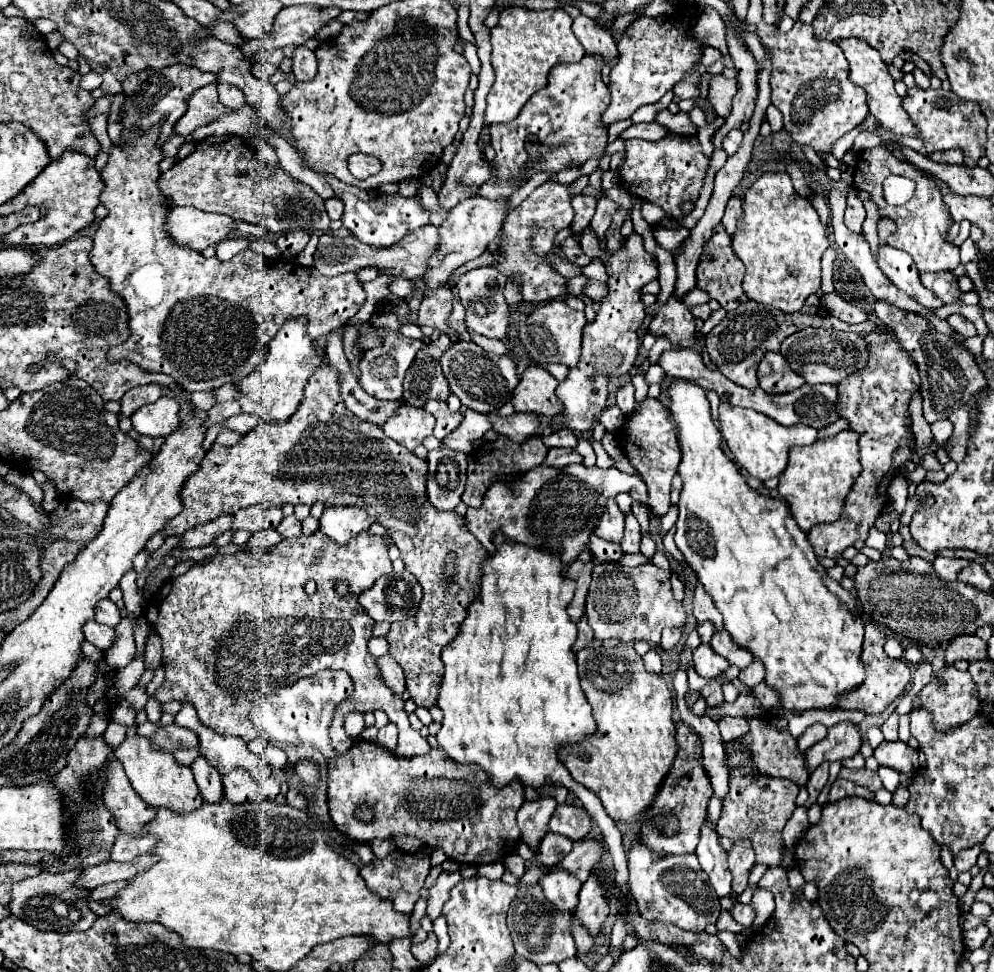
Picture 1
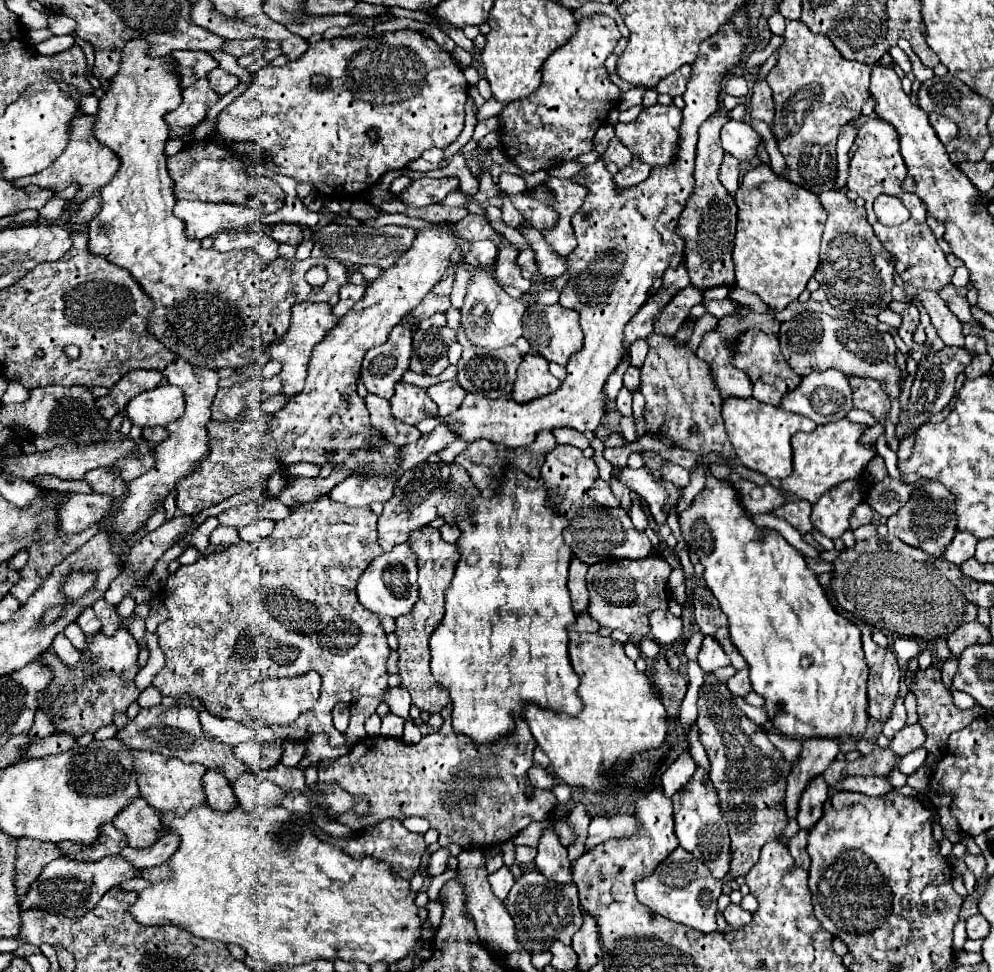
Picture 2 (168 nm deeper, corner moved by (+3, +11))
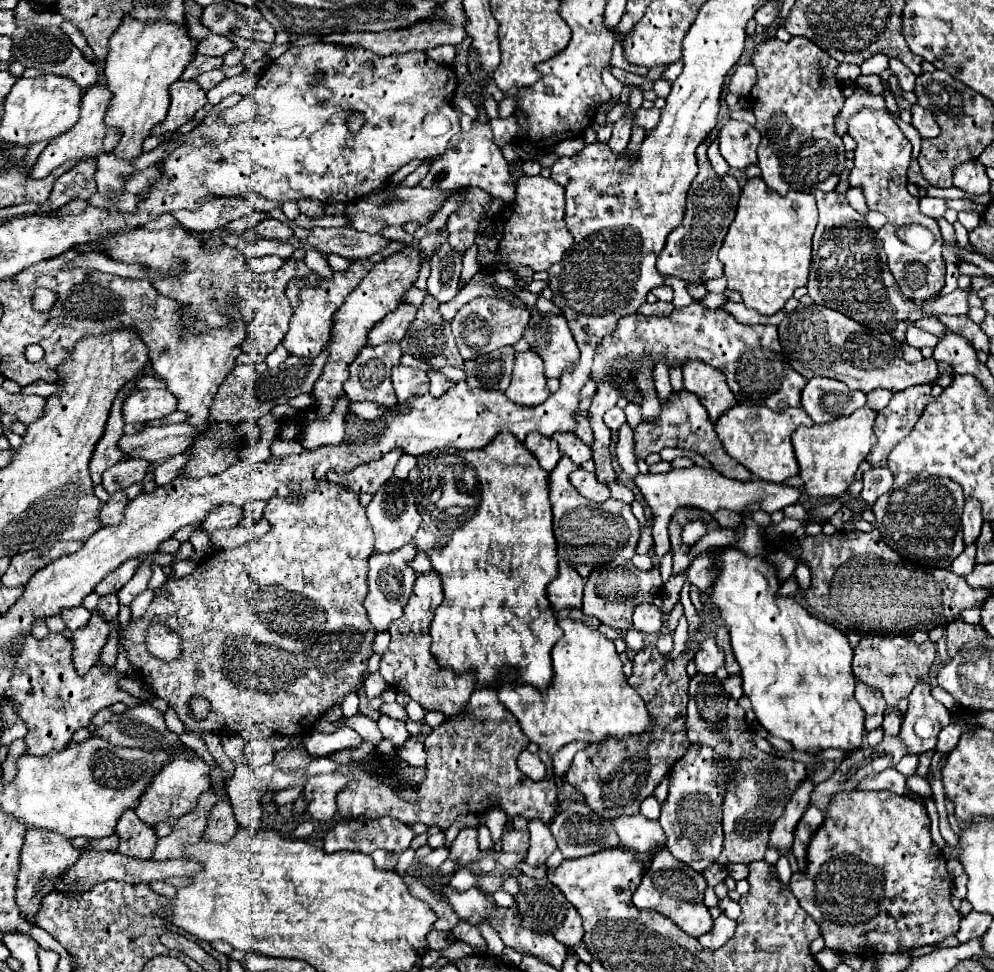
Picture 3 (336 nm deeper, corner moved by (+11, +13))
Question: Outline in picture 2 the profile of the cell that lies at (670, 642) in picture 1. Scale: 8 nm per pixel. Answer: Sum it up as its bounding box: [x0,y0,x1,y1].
[648,610,682,644]

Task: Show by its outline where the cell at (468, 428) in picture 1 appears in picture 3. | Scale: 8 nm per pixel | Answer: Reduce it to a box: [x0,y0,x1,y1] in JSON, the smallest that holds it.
[326,450,404,494]

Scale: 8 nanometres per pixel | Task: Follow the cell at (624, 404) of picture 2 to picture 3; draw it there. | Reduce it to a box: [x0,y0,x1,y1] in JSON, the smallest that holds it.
[604,406,626,430]

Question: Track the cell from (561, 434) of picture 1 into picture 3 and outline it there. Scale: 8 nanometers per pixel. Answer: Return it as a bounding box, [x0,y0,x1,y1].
[552,432,590,464]

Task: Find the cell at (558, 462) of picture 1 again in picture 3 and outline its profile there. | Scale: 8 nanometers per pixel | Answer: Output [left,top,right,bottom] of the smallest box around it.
[550,454,640,578]

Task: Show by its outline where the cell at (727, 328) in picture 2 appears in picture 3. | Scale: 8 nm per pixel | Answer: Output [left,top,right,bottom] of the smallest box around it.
[684,360,736,422]

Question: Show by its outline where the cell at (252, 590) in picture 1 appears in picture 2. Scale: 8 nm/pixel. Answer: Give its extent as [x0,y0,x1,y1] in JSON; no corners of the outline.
[152,494,390,734]

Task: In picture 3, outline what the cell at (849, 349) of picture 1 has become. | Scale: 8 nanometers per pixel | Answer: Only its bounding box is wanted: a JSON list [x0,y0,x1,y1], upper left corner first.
[778,304,940,394]

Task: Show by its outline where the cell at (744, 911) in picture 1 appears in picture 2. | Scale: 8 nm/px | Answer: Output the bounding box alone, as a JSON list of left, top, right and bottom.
[724,904,752,930]

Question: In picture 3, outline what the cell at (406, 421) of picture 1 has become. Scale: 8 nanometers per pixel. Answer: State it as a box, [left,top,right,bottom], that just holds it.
[392,366,428,404]

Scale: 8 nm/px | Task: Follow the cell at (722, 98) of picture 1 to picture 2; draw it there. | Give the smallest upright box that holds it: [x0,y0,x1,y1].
[724,76,748,98]

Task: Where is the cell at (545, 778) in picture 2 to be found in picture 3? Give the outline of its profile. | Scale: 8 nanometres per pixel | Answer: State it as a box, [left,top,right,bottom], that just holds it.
[518,750,546,780]

